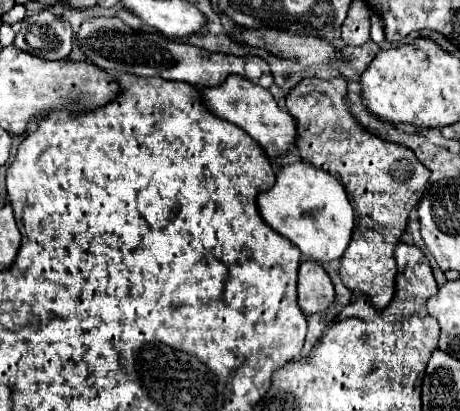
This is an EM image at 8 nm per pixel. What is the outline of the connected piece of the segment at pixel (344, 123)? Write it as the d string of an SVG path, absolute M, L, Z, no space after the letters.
M305 78L301 80L287 96L287 110L297 120L297 152L299 156L329 172L331 176L339 176L341 184L347 186L347 196L357 214L355 221L358 221L353 231L353 238L349 248L345 250L341 258L341 280L347 288L359 290L365 296L371 298L371 302L377 308L385 308L387 302L391 302L395 294L395 276L397 276L397 264L393 260L393 248L401 242L401 234L405 232L407 218L411 210L419 204L425 184L429 180L429 170L417 160L417 156L403 144L387 142L365 130L357 118L351 112L349 100L347 100L347 82L343 78L333 80L319 80L319 78Z

